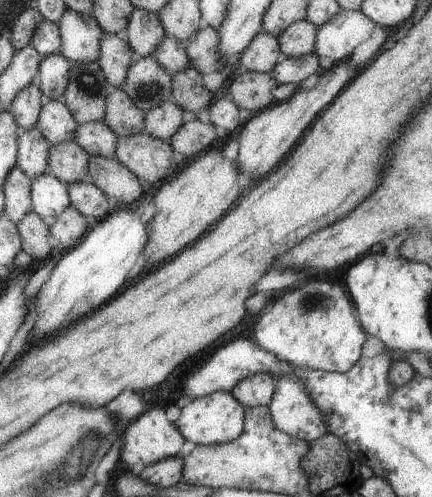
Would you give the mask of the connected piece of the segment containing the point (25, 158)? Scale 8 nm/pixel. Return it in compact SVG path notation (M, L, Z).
M37 127L21 131L16 166L32 179L47 173L50 146L50 142Z

